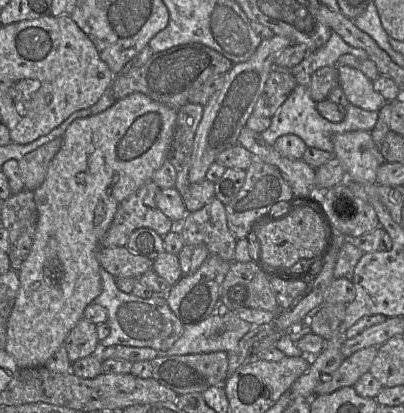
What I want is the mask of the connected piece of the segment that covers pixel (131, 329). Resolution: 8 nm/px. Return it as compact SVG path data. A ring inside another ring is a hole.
M100 267L102 291L93 301L107 311L107 321L110 328L109 335L100 342L100 348L107 348L114 345L123 345L138 348L152 348L159 353L165 353L177 341L183 331L183 323L175 316L170 309L165 295L154 295L151 298L143 299L120 291L116 284L116 278Z

